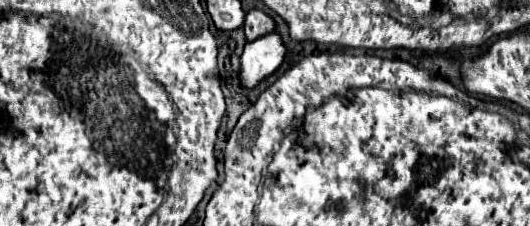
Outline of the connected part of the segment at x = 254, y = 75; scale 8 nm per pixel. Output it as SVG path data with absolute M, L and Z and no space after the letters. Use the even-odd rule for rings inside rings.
M272 32L258 42L248 42L240 56L240 84L246 90L254 90L262 80L266 80L284 60L286 48L282 38Z

